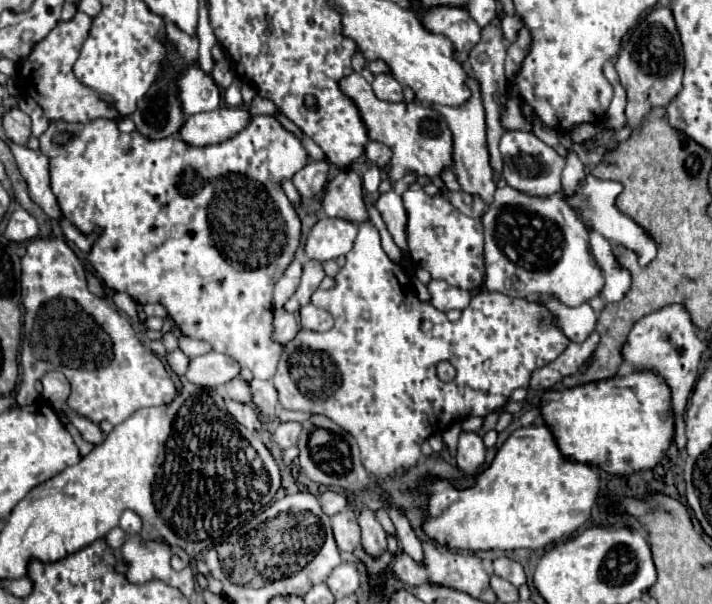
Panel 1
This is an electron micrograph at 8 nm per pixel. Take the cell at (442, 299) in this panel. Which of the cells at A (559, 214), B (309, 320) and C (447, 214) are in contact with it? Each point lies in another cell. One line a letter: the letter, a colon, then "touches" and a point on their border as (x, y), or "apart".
A: apart
B: apart
C: touches (452, 284)

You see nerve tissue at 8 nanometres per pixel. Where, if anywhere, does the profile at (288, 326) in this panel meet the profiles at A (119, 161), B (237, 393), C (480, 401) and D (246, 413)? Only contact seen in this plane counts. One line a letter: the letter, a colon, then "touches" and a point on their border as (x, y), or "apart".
A: touches (273, 337)
B: apart
C: touches (292, 338)
D: apart

